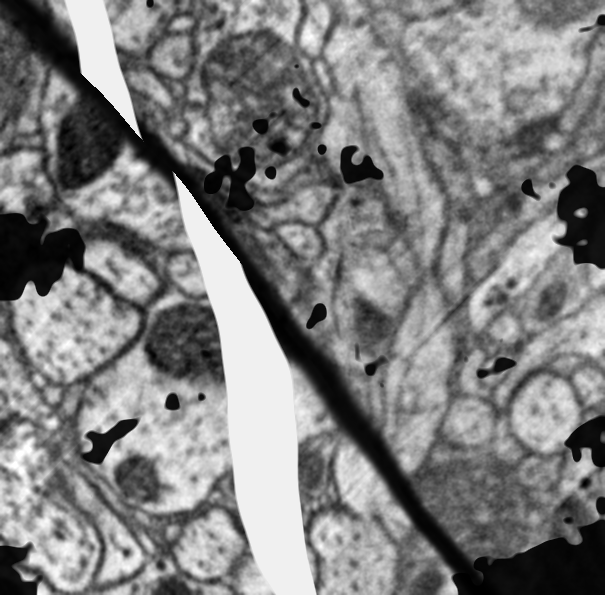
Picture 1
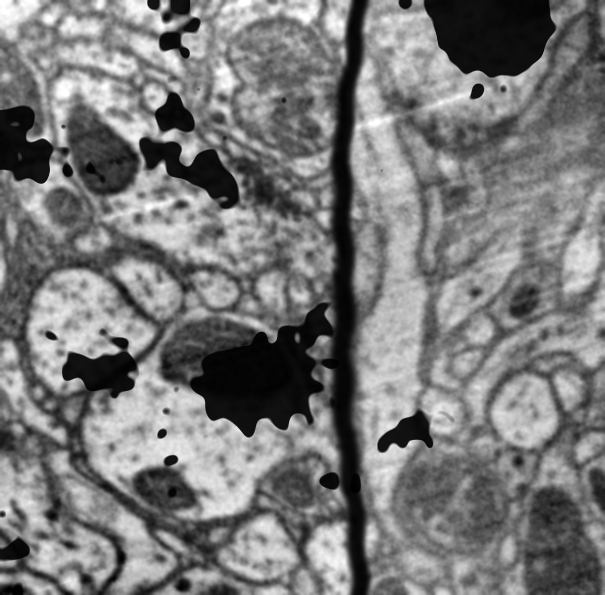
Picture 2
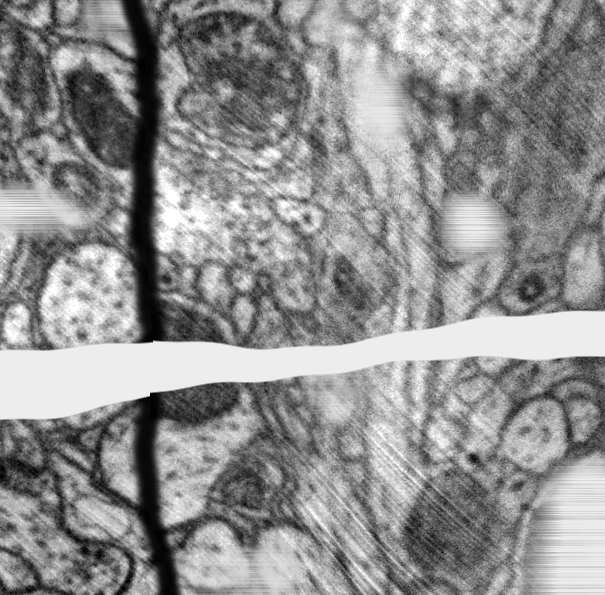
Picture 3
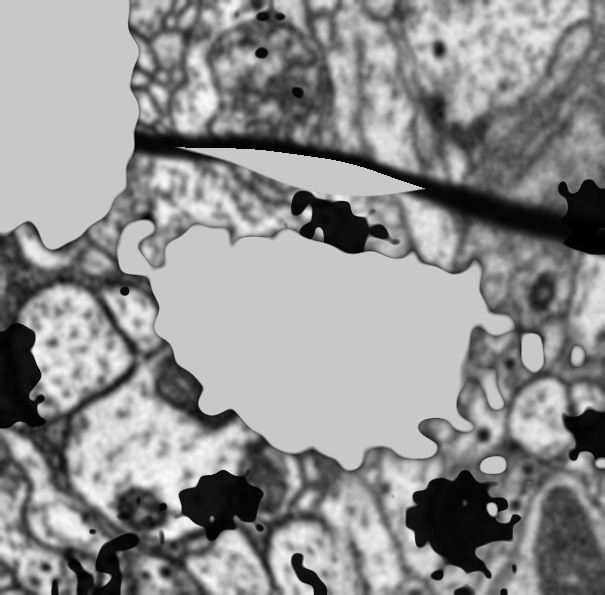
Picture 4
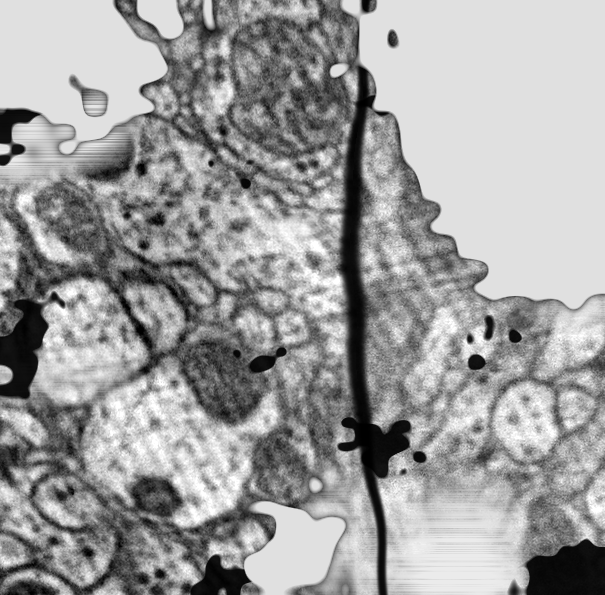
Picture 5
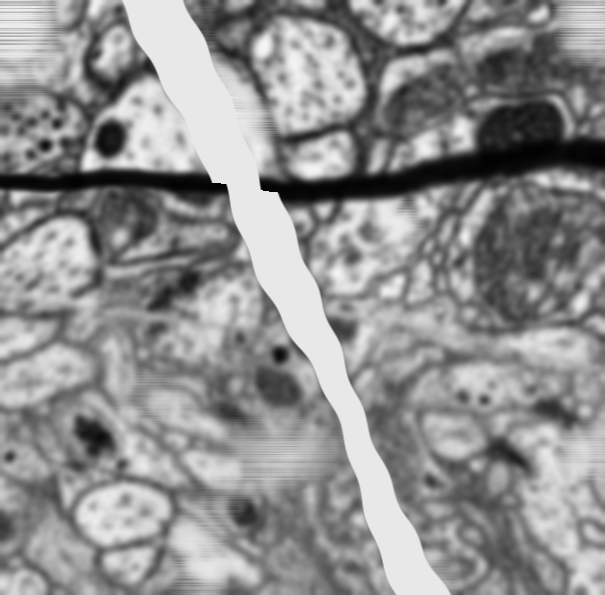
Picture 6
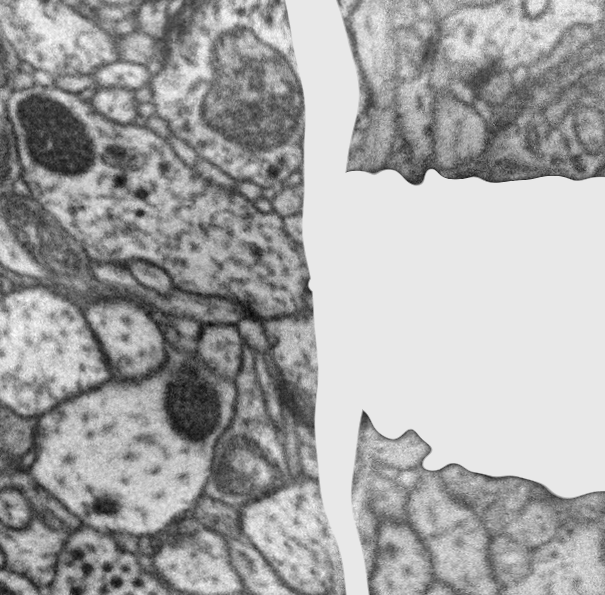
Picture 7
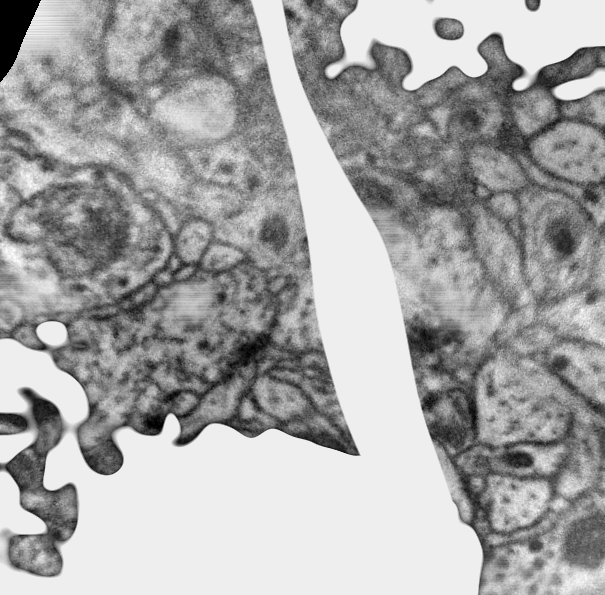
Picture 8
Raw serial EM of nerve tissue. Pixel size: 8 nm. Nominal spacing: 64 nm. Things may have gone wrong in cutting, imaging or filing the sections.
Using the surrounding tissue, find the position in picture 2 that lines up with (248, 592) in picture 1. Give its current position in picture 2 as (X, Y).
(299, 592)

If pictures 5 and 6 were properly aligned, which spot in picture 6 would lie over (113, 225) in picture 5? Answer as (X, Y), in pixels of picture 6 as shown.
(424, 137)

